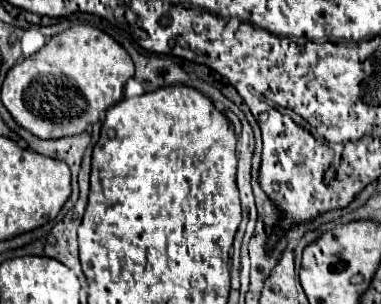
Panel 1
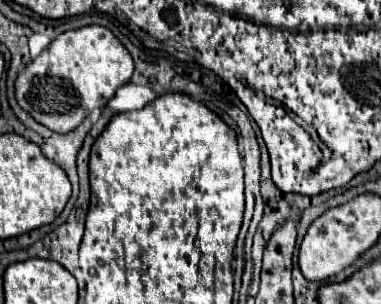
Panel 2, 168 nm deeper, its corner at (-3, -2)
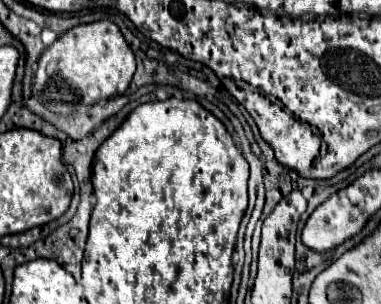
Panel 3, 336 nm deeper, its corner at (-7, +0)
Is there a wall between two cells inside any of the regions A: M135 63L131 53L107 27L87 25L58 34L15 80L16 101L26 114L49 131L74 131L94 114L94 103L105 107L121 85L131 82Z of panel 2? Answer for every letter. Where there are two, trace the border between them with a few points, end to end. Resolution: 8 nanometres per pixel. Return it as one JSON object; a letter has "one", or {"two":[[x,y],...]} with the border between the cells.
{"A":"one"}

